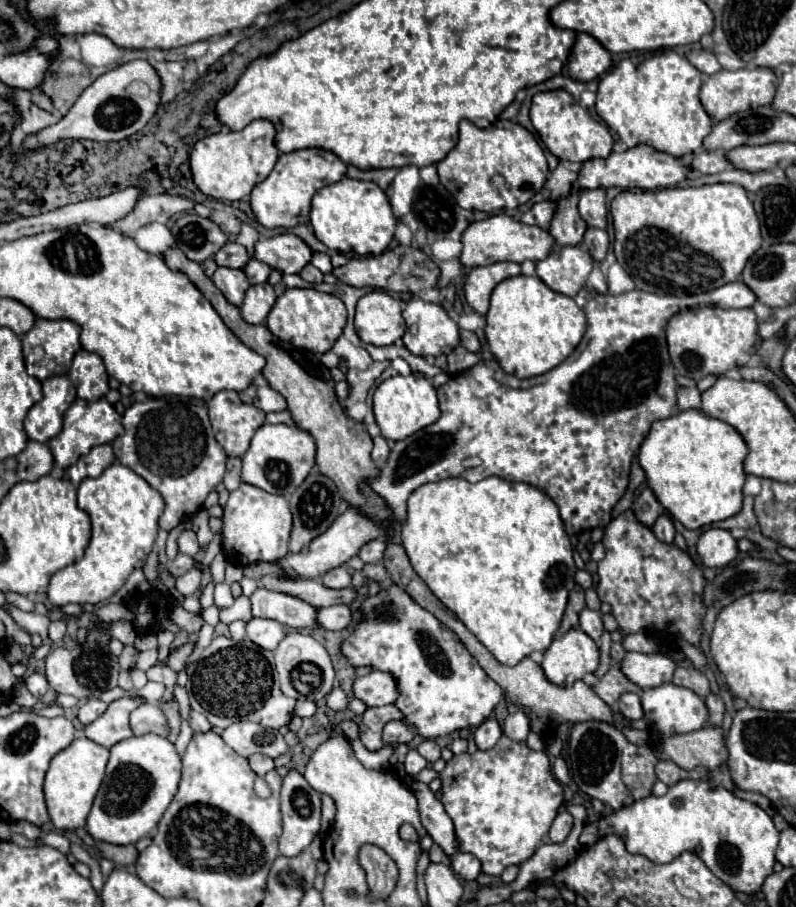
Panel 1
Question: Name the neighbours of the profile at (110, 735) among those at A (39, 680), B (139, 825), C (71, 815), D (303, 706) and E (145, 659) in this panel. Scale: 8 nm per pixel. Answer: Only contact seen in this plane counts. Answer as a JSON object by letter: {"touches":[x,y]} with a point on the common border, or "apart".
{"A":"apart","B":{"touches":[120,740]},"C":{"touches":[94,741]},"D":"apart","E":"apart"}

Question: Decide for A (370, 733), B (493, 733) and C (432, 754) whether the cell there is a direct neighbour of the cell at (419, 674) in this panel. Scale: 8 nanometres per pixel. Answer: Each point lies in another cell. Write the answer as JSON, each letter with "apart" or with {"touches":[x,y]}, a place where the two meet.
{"A":{"touches":[404,718]},"B":{"touches":[483,721]},"C":{"touches":[432,738]}}

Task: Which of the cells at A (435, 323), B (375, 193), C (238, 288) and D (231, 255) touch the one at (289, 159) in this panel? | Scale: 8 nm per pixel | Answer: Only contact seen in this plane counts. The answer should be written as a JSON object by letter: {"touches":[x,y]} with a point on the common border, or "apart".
{"A":"apart","B":{"touches":[317,191]},"C":"apart","D":"apart"}

